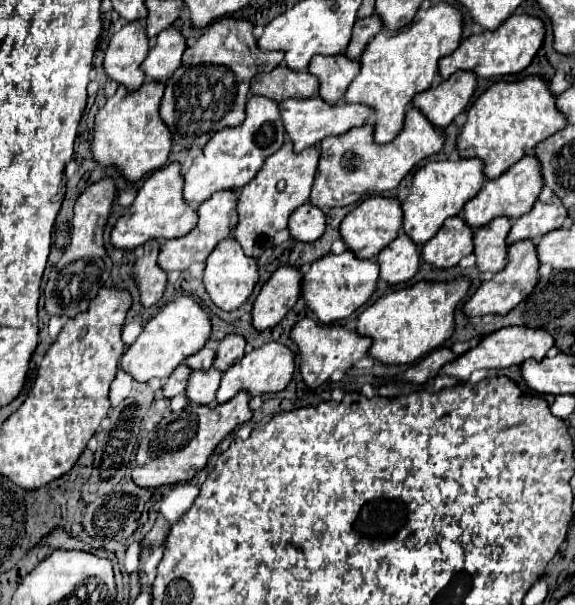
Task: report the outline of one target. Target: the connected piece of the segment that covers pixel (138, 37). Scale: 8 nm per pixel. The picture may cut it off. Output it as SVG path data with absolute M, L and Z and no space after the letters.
M140 20L128 22L110 38L104 58L106 74L118 84L124 84L130 90L138 90L146 80L142 62L146 60L148 50L150 40L146 36L146 26Z

